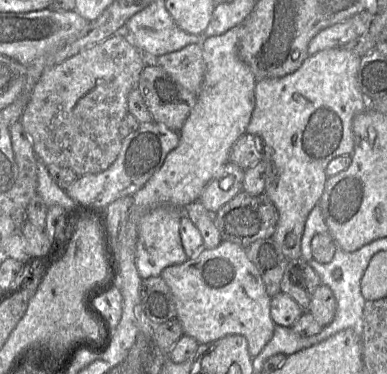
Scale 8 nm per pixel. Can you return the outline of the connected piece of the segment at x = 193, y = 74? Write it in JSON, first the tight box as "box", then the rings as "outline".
{"box":[151,43,206,94],"outline":[[[200,43],[189,44],[181,50],[151,59],[185,89],[198,94],[206,69]]]}

